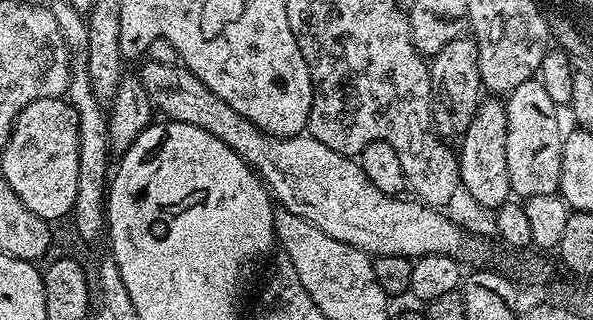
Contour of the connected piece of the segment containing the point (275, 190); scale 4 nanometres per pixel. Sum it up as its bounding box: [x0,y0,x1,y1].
[137,61,483,264]

